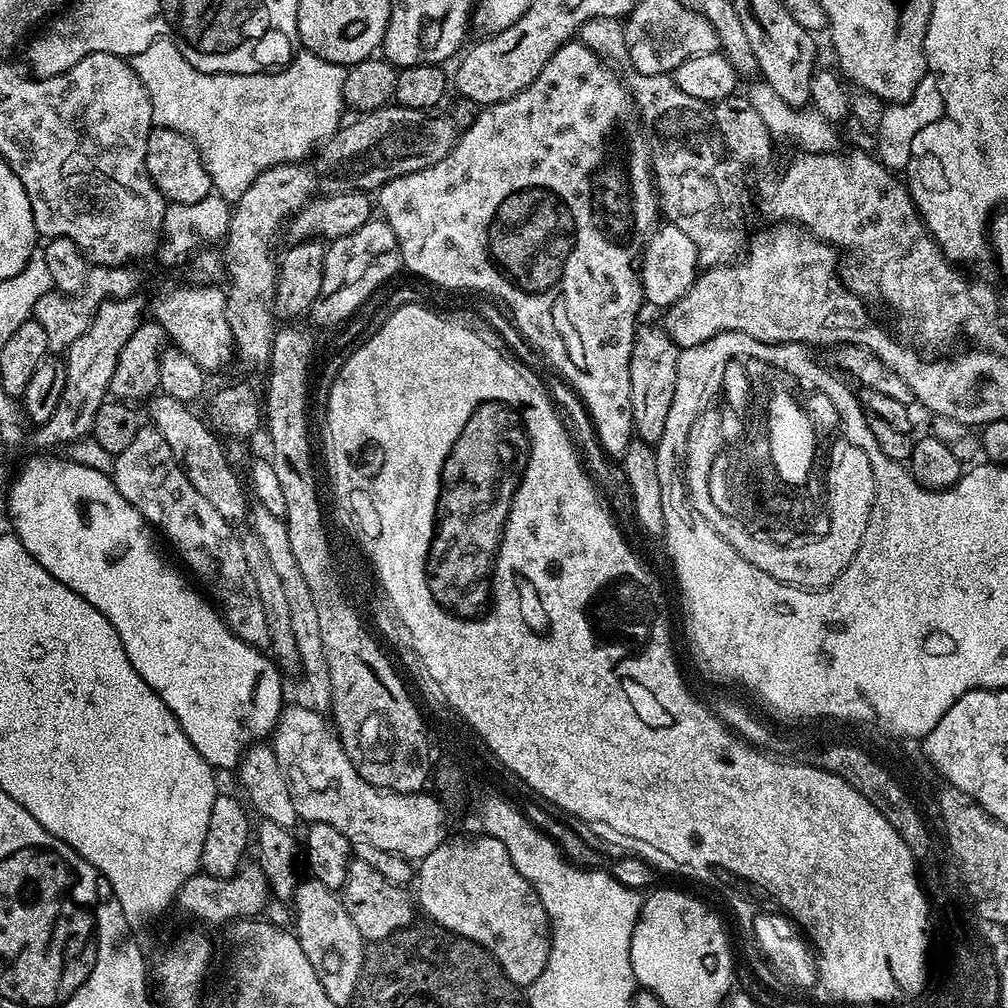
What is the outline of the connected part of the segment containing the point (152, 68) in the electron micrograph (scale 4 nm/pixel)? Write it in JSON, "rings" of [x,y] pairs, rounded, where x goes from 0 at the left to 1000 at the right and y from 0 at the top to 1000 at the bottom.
{"rings":[[[164,38],[155,40],[149,46],[145,46],[145,50],[141,50],[136,56],[130,57],[129,60],[133,73],[137,73],[137,77],[141,81],[141,85],[145,85],[145,93],[151,102],[151,117],[158,126],[168,127],[182,135],[188,135],[194,143],[195,149],[198,151],[200,161],[204,165],[204,169],[210,178],[210,185],[213,193],[220,195],[227,200],[233,200],[240,196],[240,192],[244,192],[244,188],[248,188],[248,181],[252,181],[252,177],[256,177],[256,173],[260,173],[265,167],[271,167],[273,163],[289,163],[298,161],[303,158],[302,154],[306,150],[309,152],[318,141],[330,135],[334,127],[338,126],[337,110],[342,110],[343,104],[340,97],[340,79],[343,67],[339,64],[328,63],[321,61],[317,57],[313,57],[312,53],[298,50],[293,53],[289,63],[269,71],[253,71],[252,73],[232,73],[231,71],[198,71],[192,65],[188,65],[188,62],[185,62],[185,58],[177,50],[177,46],[172,44],[170,40]]]}

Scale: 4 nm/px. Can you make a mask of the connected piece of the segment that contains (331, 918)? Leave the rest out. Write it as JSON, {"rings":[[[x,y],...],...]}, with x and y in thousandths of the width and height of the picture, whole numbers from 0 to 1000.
{"rings":[[[299,872],[294,878],[293,897],[292,924],[304,950],[308,950],[308,958],[312,958],[312,966],[315,966],[315,974],[319,974],[319,982],[323,982],[323,990],[335,998],[348,997],[361,957],[361,929],[355,927],[355,919],[343,907],[340,892],[330,882],[319,879],[319,875]]]}

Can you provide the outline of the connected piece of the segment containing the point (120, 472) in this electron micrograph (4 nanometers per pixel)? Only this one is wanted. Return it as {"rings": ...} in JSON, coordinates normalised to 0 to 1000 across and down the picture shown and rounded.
{"rings":[[[140,423],[133,438],[125,446],[114,449],[110,466],[111,481],[139,507],[152,525],[163,527],[163,532],[175,543],[175,548],[190,563],[189,570],[206,582],[205,590],[212,596],[230,628],[242,637],[259,645],[269,644],[268,621],[264,618],[264,605],[256,593],[256,581],[244,562],[238,532],[230,529],[231,521],[185,474],[183,464],[171,455],[169,442],[156,425]]]}

